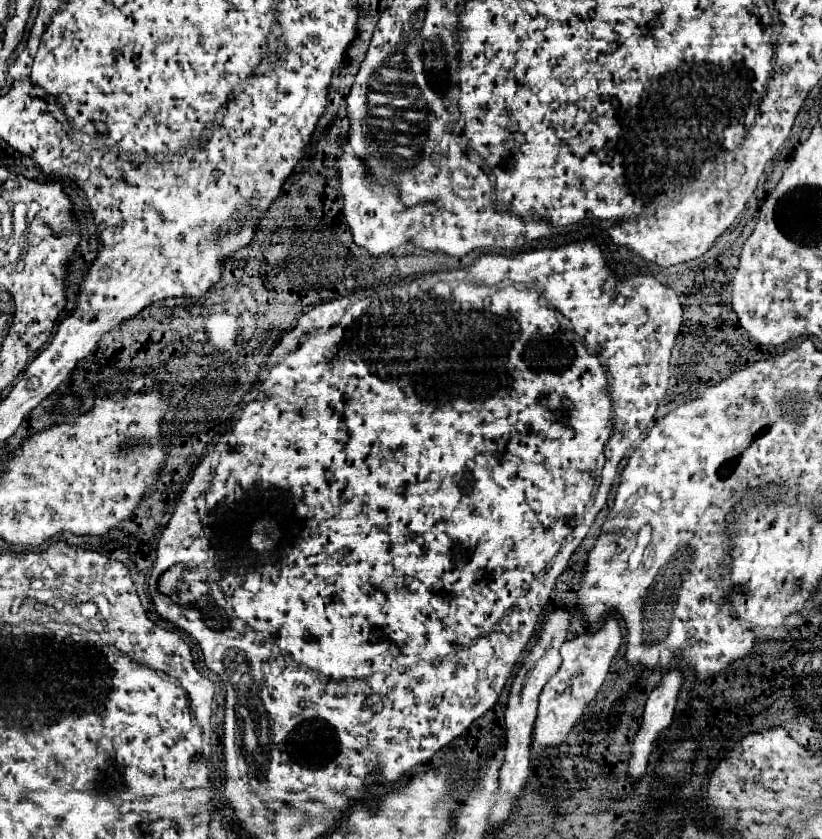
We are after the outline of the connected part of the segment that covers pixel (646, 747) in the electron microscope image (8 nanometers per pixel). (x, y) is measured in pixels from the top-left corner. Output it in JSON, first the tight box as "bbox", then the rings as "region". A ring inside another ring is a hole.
{"bbox":[628,668,684,780],"region":[[[672,668],[662,676],[660,684],[652,690],[646,702],[640,732],[632,742],[632,758],[628,766],[632,780],[640,780],[646,774],[648,758],[654,748],[656,736],[672,722],[674,706],[676,706],[676,698],[682,688],[682,682],[684,682],[684,674],[680,672],[680,668]]]}

